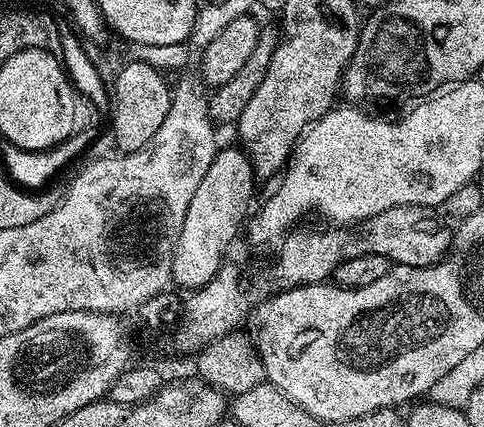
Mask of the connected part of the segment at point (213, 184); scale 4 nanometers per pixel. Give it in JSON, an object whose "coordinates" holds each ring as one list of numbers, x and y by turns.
{"coordinates":[[223,146,219,149,212,165,208,165,208,173,204,173,204,181,200,181,196,193,192,193,192,201,188,201,188,213,184,213,184,225,180,229,180,237,176,241,176,249,172,257,172,279,175,284,197,289,208,285,212,277,216,277,216,273,227,262,226,250,229,249,230,242,237,237,241,227,243,230,251,214,250,202,254,199,254,183,256,184,254,166,250,164,250,159,241,146]]}

